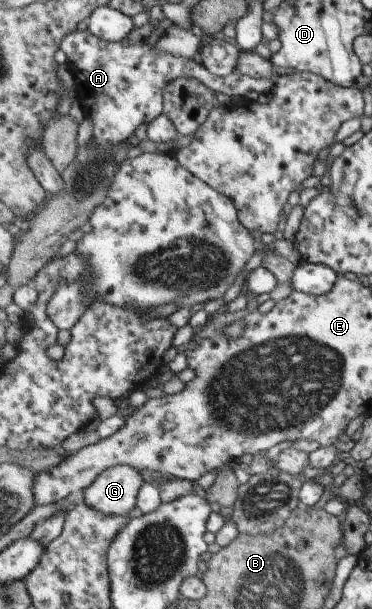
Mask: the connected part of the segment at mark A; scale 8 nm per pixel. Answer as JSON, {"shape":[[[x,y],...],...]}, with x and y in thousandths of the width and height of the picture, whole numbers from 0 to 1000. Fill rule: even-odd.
{"shape":[[[234,46],[228,49],[199,49],[167,66],[164,79],[180,92],[185,115],[196,122],[199,144],[207,148],[212,164],[228,189],[242,190],[250,202],[250,222],[245,233],[269,240],[293,240],[306,245],[355,232],[358,220],[382,207],[401,205],[444,182],[444,148],[446,141],[478,128],[527,130],[546,135],[559,144],[578,151],[597,151],[621,161],[634,158],[661,158],[667,151],[726,153],[739,131],[726,128],[677,128],[656,125],[640,118],[613,125],[586,125],[565,118],[540,102],[511,99],[468,89],[430,89],[419,82],[419,74],[390,72],[390,69],[355,69],[355,66],[328,66],[328,69],[285,69],[253,59]]]}

